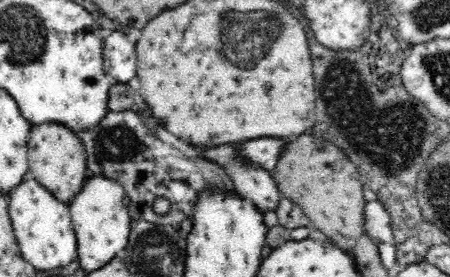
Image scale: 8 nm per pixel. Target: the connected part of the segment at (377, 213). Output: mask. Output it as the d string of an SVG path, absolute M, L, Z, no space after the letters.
M378 200L366 201L363 208L365 235L373 242L393 243L393 230L390 225L390 216Z

